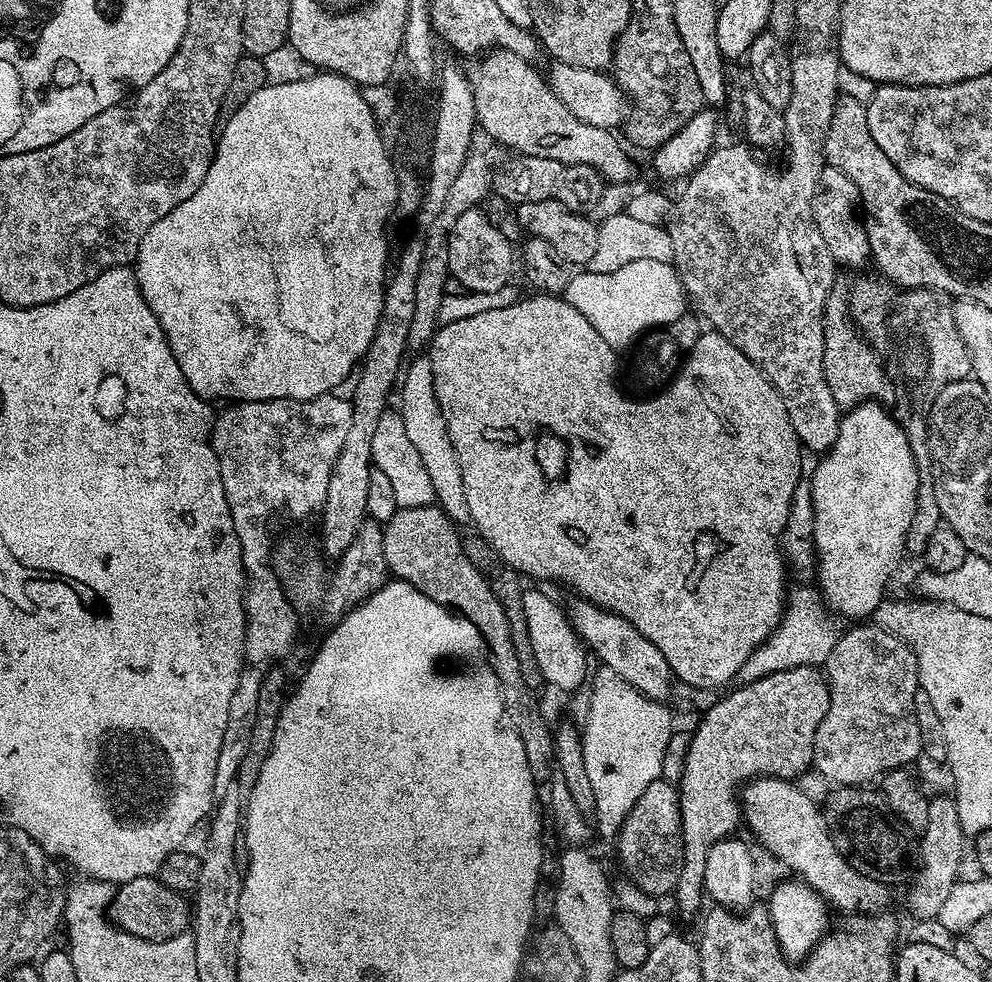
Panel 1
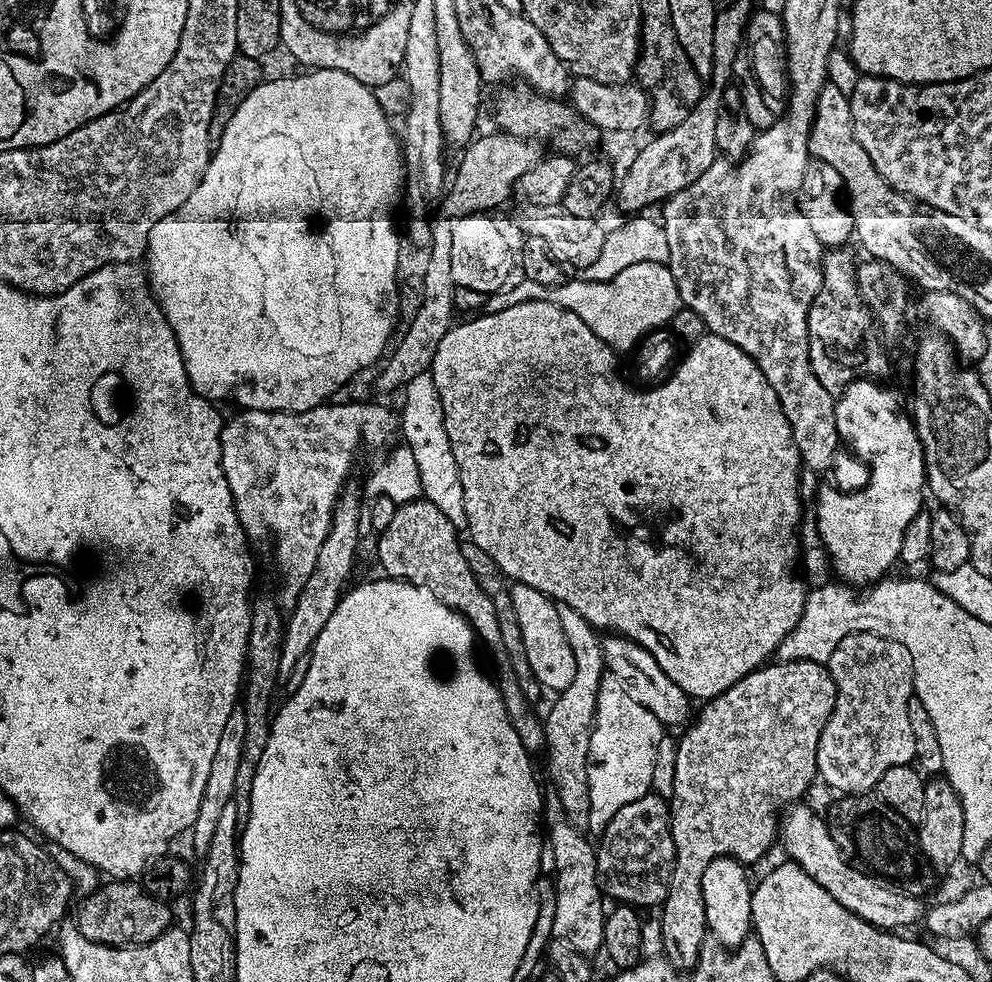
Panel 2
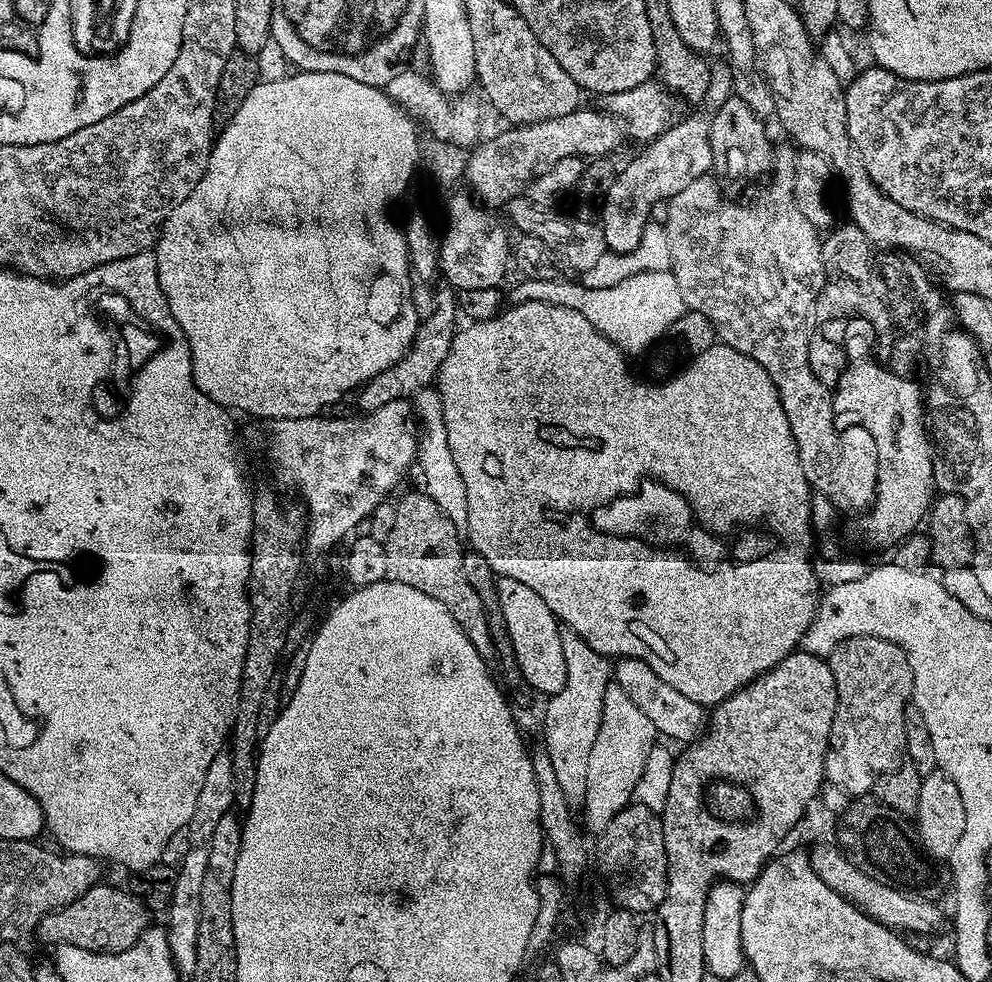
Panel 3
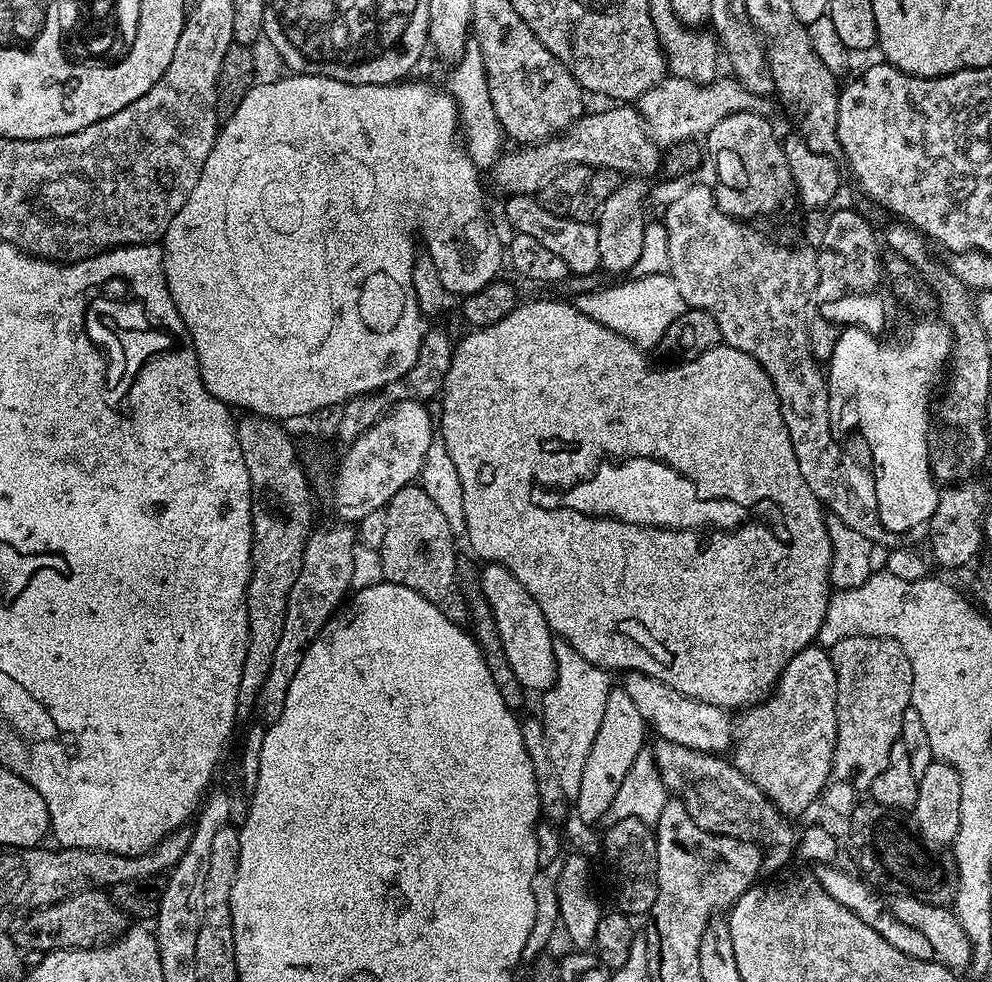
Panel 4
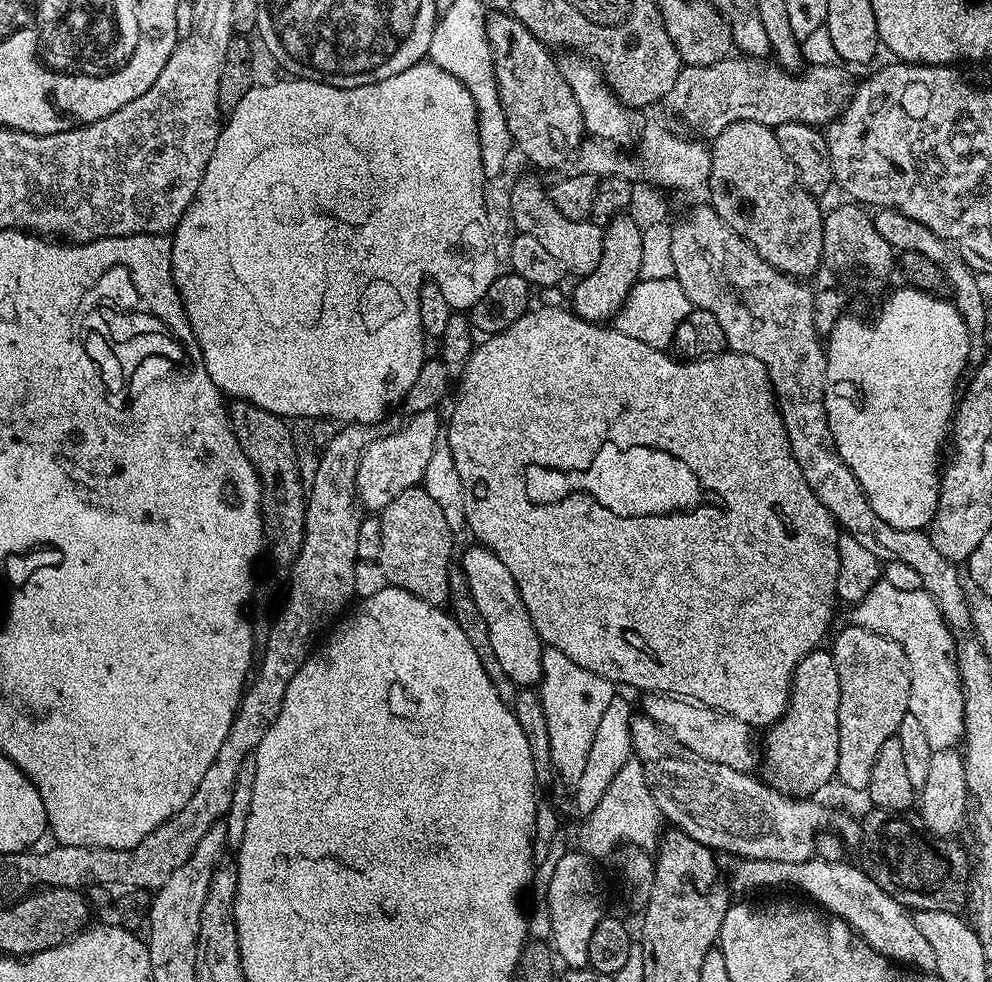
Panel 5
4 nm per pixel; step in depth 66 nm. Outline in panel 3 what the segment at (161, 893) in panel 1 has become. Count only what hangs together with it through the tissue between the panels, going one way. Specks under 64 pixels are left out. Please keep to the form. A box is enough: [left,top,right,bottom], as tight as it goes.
[35,882,150,952]

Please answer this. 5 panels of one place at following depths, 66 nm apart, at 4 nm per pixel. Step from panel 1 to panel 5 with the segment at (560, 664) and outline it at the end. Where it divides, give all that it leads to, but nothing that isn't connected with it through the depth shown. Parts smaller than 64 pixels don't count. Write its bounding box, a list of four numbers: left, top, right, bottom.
[458,546,545,686]

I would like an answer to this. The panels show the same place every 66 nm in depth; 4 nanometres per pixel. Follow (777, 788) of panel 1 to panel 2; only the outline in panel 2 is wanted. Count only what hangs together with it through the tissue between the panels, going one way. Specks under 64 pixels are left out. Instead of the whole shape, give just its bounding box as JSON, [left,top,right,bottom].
[778,802,926,930]

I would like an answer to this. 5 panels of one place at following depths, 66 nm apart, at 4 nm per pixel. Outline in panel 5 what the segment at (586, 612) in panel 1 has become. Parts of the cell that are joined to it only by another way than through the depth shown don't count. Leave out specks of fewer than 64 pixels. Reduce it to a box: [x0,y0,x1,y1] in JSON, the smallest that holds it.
[643,692,762,774]

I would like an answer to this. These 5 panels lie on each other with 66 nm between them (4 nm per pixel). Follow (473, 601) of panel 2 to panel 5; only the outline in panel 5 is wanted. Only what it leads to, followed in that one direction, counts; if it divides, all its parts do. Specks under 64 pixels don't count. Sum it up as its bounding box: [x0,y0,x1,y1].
[378,486,454,606]

